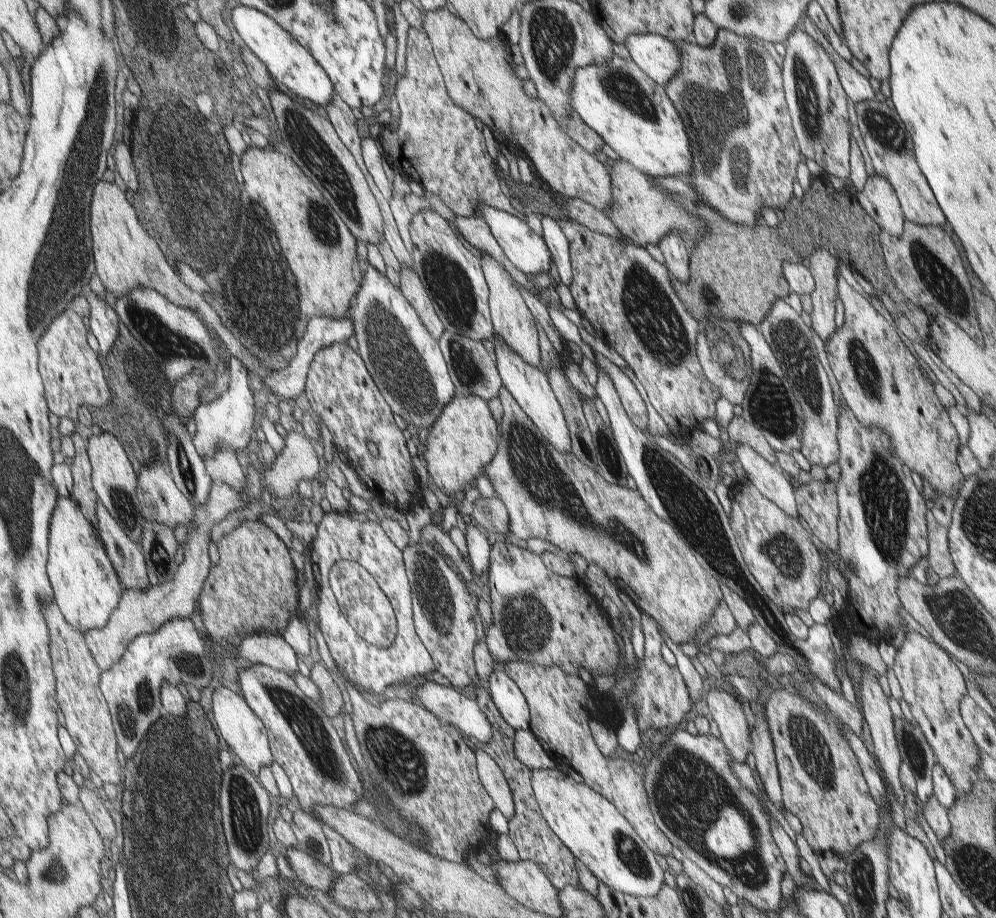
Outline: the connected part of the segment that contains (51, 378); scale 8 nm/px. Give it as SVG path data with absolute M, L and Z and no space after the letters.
M67 307L67 310L51 323L51 330L47 330L47 334L43 335L39 350L40 370L43 378L46 378L48 406L58 418L71 418L74 422L79 418L81 406L103 408L105 404L109 404L111 392L97 356L99 351L93 342L88 321L81 318L71 307Z

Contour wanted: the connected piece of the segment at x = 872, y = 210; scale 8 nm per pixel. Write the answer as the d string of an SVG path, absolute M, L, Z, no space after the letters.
M879 175L868 176L863 190L856 192L853 198L881 230L895 238L901 235L905 218L898 198L885 178Z

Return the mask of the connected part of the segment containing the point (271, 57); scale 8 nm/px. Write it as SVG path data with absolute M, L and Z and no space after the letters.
M241 4L232 10L231 20L242 39L267 66L273 78L284 84L297 97L311 100L324 108L331 104L336 90L330 75L314 54L311 54L311 51L307 50L307 47L303 46L290 31L285 30L277 20L262 10Z

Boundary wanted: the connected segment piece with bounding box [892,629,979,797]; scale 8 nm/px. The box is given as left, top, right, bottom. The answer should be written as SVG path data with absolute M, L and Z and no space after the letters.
M912 629L905 634L901 648L894 652L892 662L892 670L900 685L902 698L908 703L913 722L921 728L929 748L933 750L936 763L947 774L958 797L967 794L975 779L979 750L959 714L959 701L966 693L961 672L943 648L939 648L931 640L925 640Z

